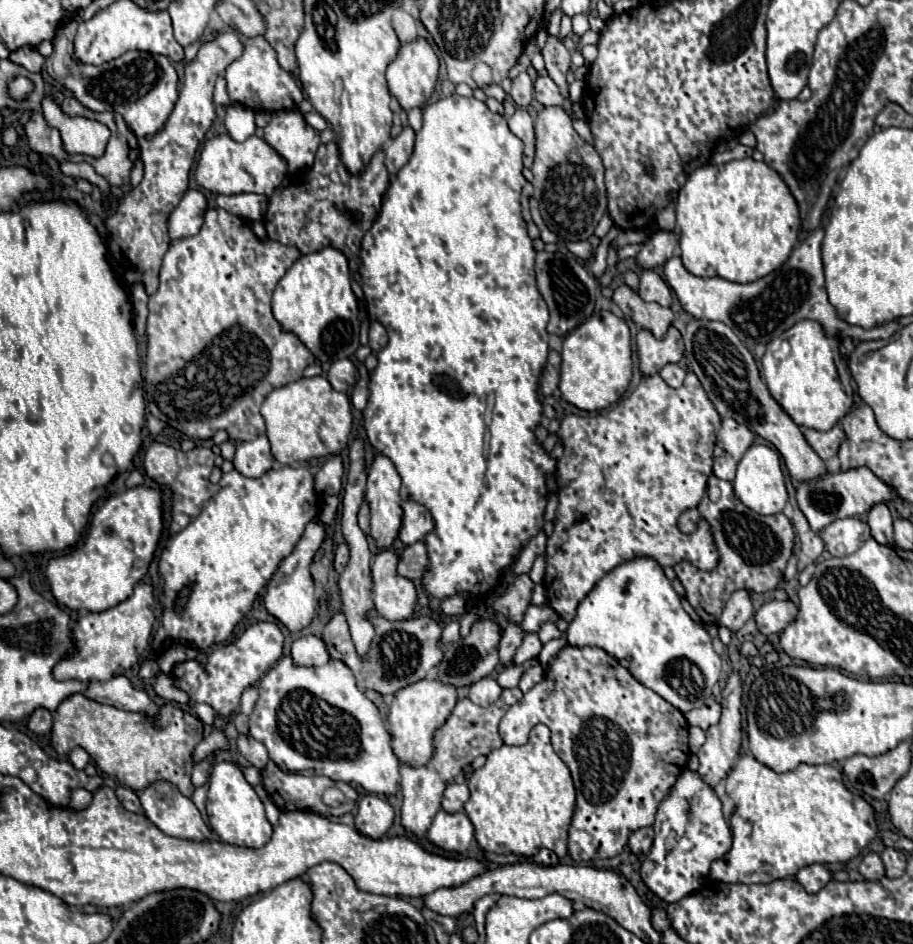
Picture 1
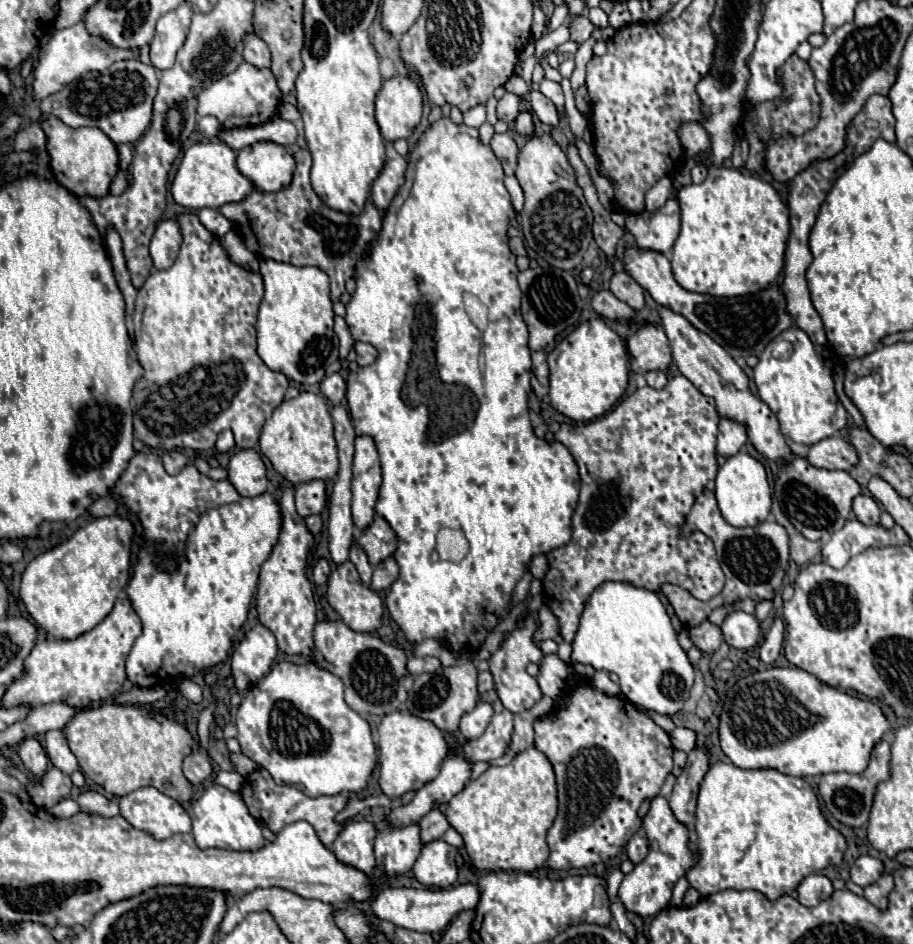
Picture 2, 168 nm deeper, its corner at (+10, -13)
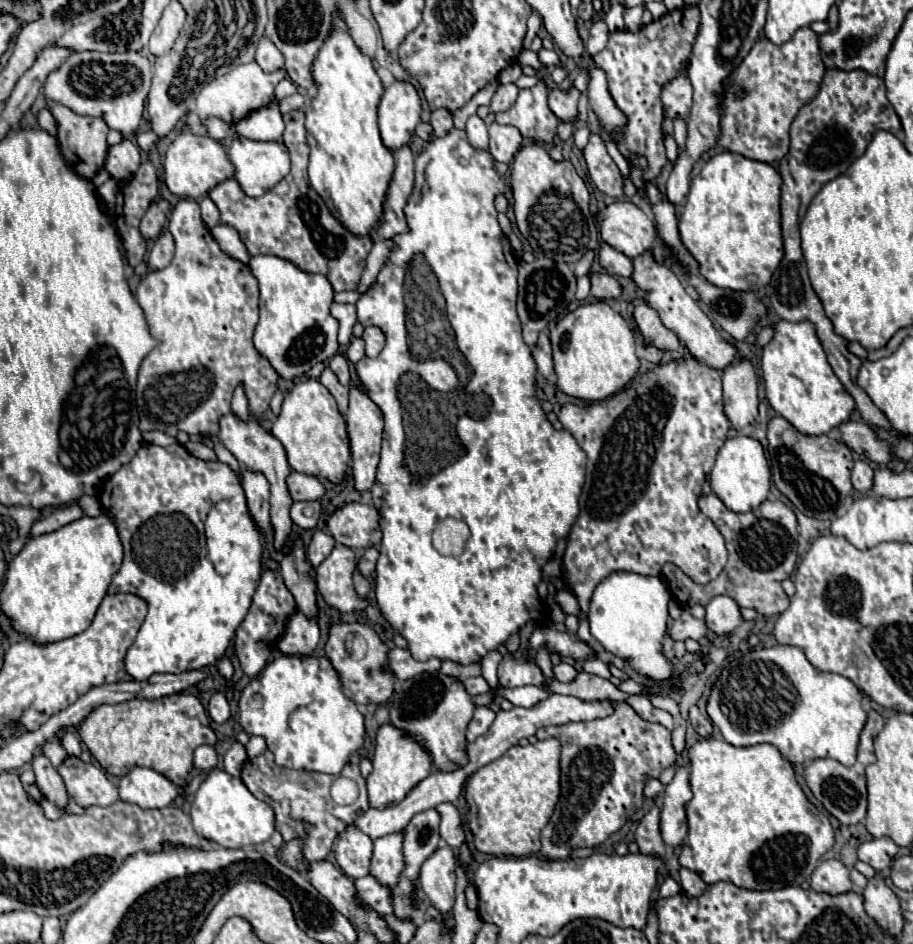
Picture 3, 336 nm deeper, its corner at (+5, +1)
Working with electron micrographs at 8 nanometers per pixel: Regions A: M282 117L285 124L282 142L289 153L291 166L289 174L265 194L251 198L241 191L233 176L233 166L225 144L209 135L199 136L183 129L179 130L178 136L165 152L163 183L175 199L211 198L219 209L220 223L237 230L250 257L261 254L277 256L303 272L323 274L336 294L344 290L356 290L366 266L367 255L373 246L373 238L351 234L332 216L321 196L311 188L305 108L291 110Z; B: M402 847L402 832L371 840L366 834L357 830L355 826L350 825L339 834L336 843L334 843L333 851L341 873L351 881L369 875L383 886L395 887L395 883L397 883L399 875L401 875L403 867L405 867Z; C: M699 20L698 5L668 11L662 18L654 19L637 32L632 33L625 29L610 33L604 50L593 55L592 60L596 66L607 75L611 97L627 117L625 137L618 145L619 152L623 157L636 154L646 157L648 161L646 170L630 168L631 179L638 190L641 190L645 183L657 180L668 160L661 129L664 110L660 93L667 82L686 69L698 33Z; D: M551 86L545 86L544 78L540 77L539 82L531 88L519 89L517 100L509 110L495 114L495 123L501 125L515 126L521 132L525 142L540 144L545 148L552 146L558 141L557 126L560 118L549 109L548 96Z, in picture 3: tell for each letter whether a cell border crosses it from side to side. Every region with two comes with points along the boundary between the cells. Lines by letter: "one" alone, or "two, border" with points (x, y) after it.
A: two, border (233, 177), (227, 177), (219, 181), (207, 195)
B: two, border (374, 840), (372, 842), (368, 874)
C: one
D: one

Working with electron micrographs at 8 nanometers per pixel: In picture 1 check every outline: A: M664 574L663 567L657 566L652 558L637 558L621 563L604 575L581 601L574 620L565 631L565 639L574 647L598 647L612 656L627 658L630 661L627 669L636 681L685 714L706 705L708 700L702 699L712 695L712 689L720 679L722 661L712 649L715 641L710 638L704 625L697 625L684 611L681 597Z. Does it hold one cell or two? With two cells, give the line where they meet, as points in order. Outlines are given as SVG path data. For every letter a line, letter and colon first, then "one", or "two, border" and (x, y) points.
A: one

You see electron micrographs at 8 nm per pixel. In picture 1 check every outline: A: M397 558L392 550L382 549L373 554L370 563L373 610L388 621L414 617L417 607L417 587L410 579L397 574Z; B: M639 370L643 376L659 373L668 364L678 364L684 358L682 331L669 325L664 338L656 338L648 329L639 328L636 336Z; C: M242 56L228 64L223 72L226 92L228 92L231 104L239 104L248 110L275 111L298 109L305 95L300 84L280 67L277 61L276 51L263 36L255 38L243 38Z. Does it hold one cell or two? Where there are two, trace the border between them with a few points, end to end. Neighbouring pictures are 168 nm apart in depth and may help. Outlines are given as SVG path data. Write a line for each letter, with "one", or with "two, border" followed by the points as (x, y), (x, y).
A: one
B: one
C: one

